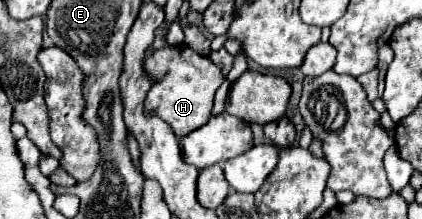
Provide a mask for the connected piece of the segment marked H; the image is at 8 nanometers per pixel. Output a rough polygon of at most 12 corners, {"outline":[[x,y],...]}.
{"outline":[[186,45],[144,61],[146,115],[178,139],[206,125],[224,75]]}

